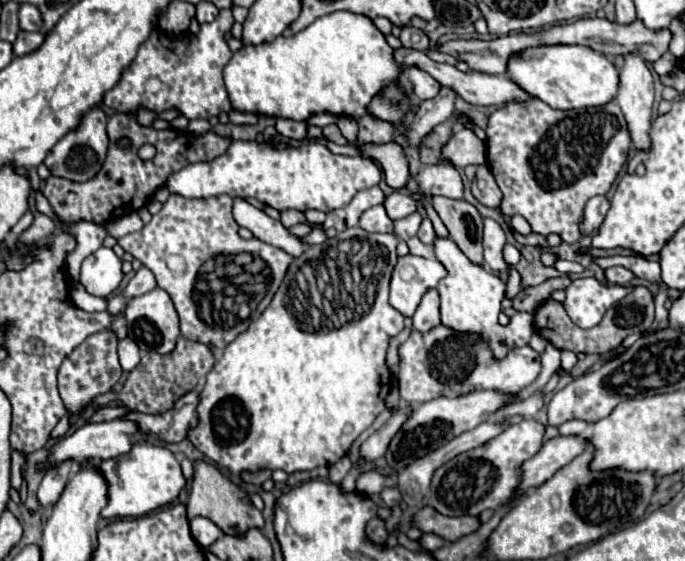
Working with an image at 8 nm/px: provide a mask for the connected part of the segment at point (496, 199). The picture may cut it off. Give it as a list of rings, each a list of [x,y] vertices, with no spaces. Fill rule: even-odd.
[[[486,165],[478,167],[476,179],[472,183],[472,195],[486,207],[498,207],[502,201],[502,191],[498,189],[498,185]]]

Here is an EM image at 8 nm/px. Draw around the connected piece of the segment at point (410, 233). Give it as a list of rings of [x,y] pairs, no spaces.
[[[412,213],[410,217],[394,221],[394,235],[396,235],[396,239],[404,239],[406,241],[406,237],[414,237],[418,233],[420,221],[422,221],[420,213]]]

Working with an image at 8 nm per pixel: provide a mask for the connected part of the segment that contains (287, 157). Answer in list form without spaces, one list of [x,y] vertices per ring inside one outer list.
[[[232,141],[228,151],[222,153],[220,157],[212,161],[202,161],[202,163],[190,163],[184,169],[172,173],[168,177],[166,189],[170,193],[178,193],[188,199],[206,199],[214,195],[230,195],[230,197],[256,197],[264,205],[270,205],[278,211],[284,209],[296,209],[296,211],[308,211],[308,209],[320,209],[324,213],[340,209],[350,203],[350,199],[360,191],[378,185],[382,179],[382,173],[378,165],[362,155],[348,157],[348,155],[334,155],[326,145],[320,143],[306,143],[300,147],[284,147],[278,149],[274,143],[264,141]]]

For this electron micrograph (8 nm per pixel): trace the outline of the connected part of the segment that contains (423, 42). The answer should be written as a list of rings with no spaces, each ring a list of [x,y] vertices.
[[[406,25],[402,27],[402,33],[400,33],[400,41],[404,47],[412,47],[412,49],[418,49],[418,51],[426,51],[430,47],[430,39],[424,31],[412,27],[412,25]]]

